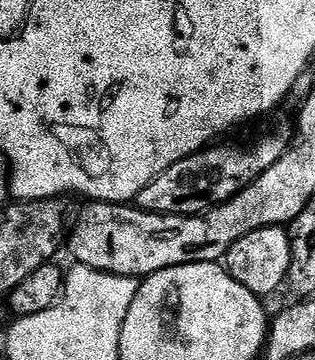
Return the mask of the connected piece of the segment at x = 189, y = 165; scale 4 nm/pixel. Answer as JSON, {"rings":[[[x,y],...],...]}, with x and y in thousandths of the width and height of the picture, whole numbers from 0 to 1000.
{"rings":[[[876,361],[867,372],[832,375],[816,394],[781,397],[778,406],[686,403],[698,400],[663,403],[622,428],[606,428],[600,439],[565,444],[565,456],[540,456],[540,467],[527,467],[527,478],[514,478],[489,500],[476,500],[476,511],[463,511],[463,522],[451,522],[451,533],[438,533],[438,544],[425,556],[429,569],[479,594],[644,594],[651,583],[702,572],[708,561],[730,556],[756,533],[768,533],[768,522],[806,511],[806,500],[819,500],[832,489],[832,478],[844,478],[844,467],[870,467],[870,456],[883,456],[883,444],[895,444],[895,433],[914,419],[921,403],[921,372],[917,364],[911,372],[902,361]]]}

